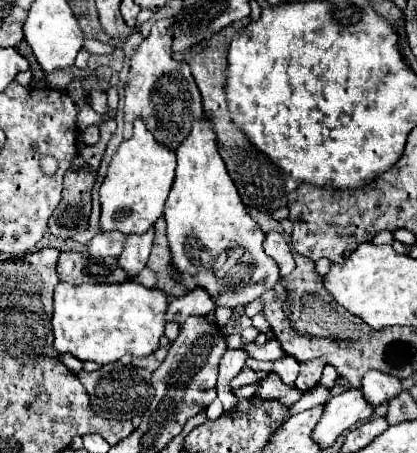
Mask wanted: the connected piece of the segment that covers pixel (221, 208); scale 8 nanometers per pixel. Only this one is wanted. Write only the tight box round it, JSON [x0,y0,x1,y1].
[164,113,280,309]

